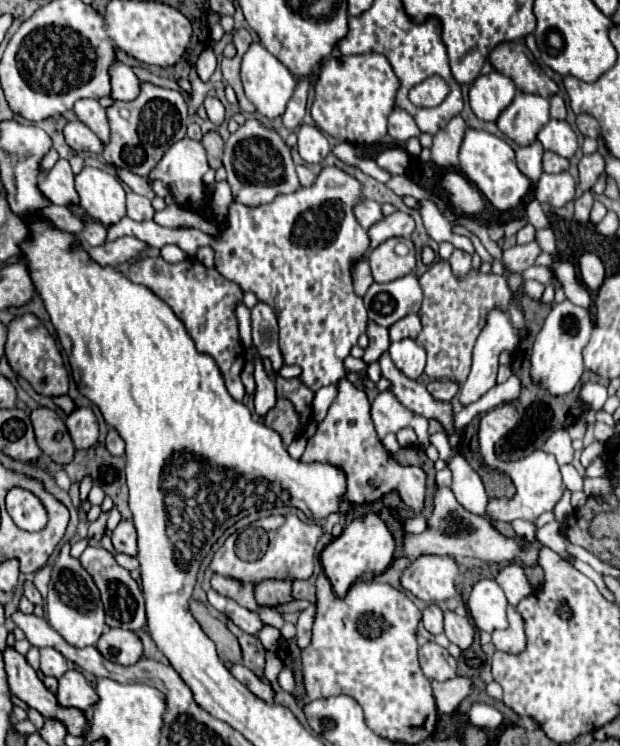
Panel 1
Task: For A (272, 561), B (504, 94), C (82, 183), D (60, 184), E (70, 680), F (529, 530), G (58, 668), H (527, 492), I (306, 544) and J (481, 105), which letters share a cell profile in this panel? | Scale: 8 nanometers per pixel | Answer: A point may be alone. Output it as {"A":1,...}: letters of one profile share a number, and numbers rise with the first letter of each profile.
{"A":1,"B":2,"C":3,"D":4,"E":5,"F":6,"G":7,"H":8,"I":1,"J":2}

